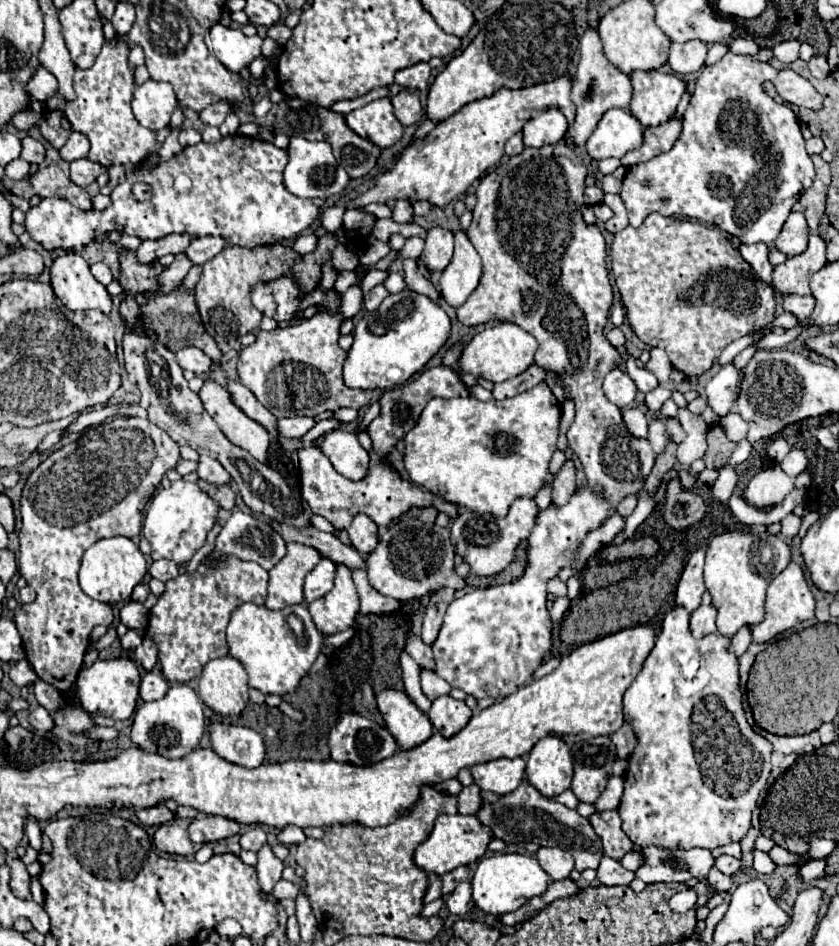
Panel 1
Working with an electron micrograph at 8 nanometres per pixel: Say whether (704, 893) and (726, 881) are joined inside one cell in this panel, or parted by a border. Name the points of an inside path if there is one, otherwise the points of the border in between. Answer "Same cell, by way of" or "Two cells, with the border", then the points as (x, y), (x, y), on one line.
Two cells, with the border (705, 881), (707, 881), (707, 883), (713, 888), (714, 892)

